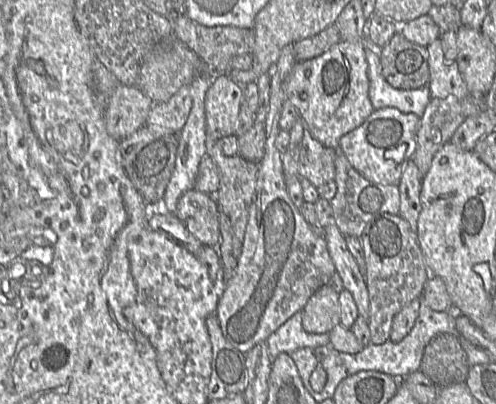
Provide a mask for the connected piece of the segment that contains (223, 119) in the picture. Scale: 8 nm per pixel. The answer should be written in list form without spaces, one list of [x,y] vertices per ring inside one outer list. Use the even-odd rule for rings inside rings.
[[[227,74],[215,77],[204,100],[206,135],[216,140],[235,135],[243,87],[234,83]]]

